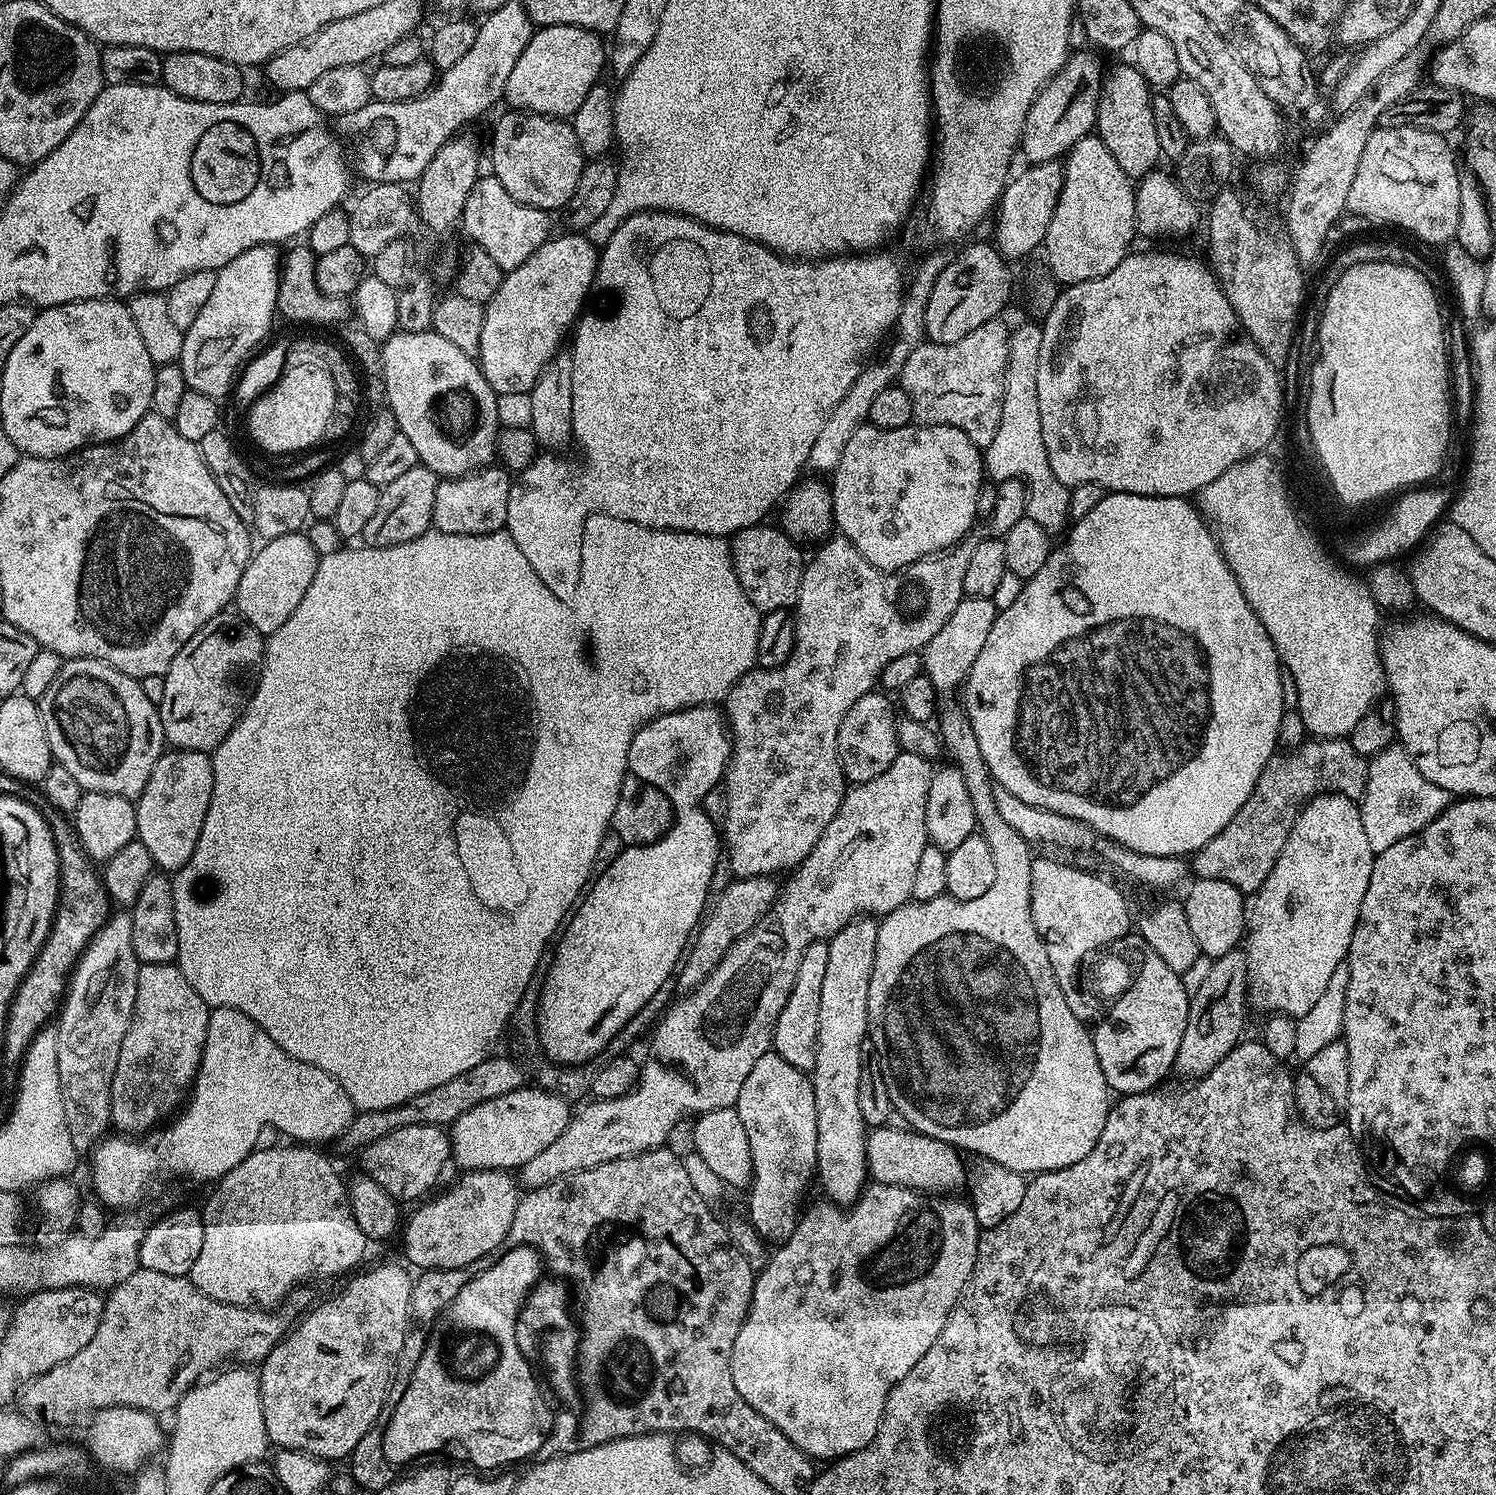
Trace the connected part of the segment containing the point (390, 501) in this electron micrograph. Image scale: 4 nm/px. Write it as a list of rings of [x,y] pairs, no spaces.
[[[417,466],[406,470],[406,474],[394,478],[394,482],[380,488],[378,506],[370,522],[366,522],[363,543],[370,548],[389,548],[402,542],[410,542],[432,528],[434,514],[434,494],[438,477],[429,468]]]

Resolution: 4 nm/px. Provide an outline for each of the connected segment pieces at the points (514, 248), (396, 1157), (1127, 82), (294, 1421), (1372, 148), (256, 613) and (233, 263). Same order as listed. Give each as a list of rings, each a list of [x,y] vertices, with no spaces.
[[[484,174],[474,182],[466,198],[462,228],[468,231],[472,239],[469,241],[475,247],[486,250],[486,254],[490,254],[490,258],[494,258],[494,262],[498,262],[500,269],[507,274],[522,266],[522,262],[526,262],[526,258],[530,258],[538,246],[550,239],[548,216],[545,209],[531,208],[506,194],[506,186],[502,186],[496,176]]]
[[[441,1125],[402,1126],[363,1149],[363,1171],[376,1180],[378,1186],[382,1186],[382,1190],[386,1190],[386,1194],[390,1194],[397,1202],[416,1199],[419,1201],[433,1191],[431,1188],[443,1174],[444,1167],[450,1164],[451,1155],[452,1142],[449,1133]]]
[[[1135,66],[1116,68],[1112,73],[1103,77],[1100,86],[1100,101],[1096,104],[1096,126],[1100,140],[1114,154],[1114,162],[1122,166],[1129,178],[1139,178],[1157,167],[1156,160],[1161,159],[1158,146],[1158,130],[1154,130],[1154,110],[1152,109],[1153,93],[1150,85],[1144,81],[1144,76]]]
[[[403,1263],[401,1264],[376,1264],[373,1268],[366,1269],[365,1272],[357,1271],[351,1277],[353,1280],[341,1290],[340,1296],[334,1297],[333,1300],[324,1300],[321,1304],[319,1301],[311,1311],[301,1315],[295,1327],[285,1335],[279,1344],[274,1346],[271,1354],[259,1365],[262,1418],[266,1422],[268,1439],[277,1449],[305,1452],[325,1462],[340,1459],[343,1461],[351,1456],[352,1451],[358,1446],[358,1442],[362,1442],[365,1434],[371,1428],[377,1427],[379,1420],[376,1419],[379,1418],[380,1411],[384,1408],[384,1399],[388,1396],[388,1383],[392,1380],[392,1371],[396,1368],[396,1359],[399,1358],[400,1351],[404,1348],[404,1335],[408,1332],[408,1324],[410,1325],[410,1317],[412,1316],[411,1296],[414,1280],[412,1276],[408,1277],[409,1269]]]
[[[1377,126],[1362,150],[1354,182],[1350,182],[1347,211],[1405,228],[1428,244],[1444,246],[1455,241],[1462,189],[1452,148],[1444,140],[1441,133],[1430,129]]]
[[[303,531],[282,534],[282,538],[261,543],[253,551],[252,558],[238,582],[235,611],[244,623],[251,628],[257,628],[262,634],[276,632],[278,626],[282,626],[282,622],[286,622],[286,618],[290,618],[290,614],[298,610],[298,602],[302,602],[306,590],[310,590],[310,582],[314,582],[316,577],[317,563],[316,550]]]
[[[259,244],[226,262],[216,272],[214,282],[214,294],[202,306],[198,318],[194,318],[194,326],[190,326],[184,333],[182,342],[182,354],[178,361],[182,374],[186,378],[189,389],[193,392],[201,392],[206,396],[221,398],[233,391],[234,381],[241,371],[242,365],[249,359],[252,347],[263,338],[272,324],[272,316],[277,315],[276,299],[278,298],[278,286],[280,285],[279,267],[282,256],[271,244]]]

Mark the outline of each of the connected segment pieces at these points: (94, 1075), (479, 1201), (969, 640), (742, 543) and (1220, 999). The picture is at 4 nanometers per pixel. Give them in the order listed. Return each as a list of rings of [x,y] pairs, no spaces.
[[[124,910],[113,911],[80,953],[58,1009],[60,1025],[55,1025],[54,1031],[62,1106],[70,1138],[80,1154],[87,1153],[110,1128],[112,1079],[122,1038],[126,1038],[134,1014],[140,966],[134,954],[131,915]]]
[[[477,1168],[465,1171],[463,1175],[464,1177],[449,1192],[425,1199],[423,1203],[416,1206],[421,1208],[414,1209],[409,1220],[407,1217],[402,1228],[402,1236],[404,1232],[404,1252],[408,1255],[407,1263],[413,1269],[414,1267],[416,1270],[466,1267],[509,1239],[514,1214],[518,1210],[522,1195],[517,1177],[511,1171],[499,1168]]]
[[[965,596],[958,602],[946,626],[942,626],[942,630],[938,630],[938,634],[934,634],[934,638],[930,638],[930,642],[922,650],[923,675],[928,676],[930,682],[934,682],[937,692],[947,694],[956,687],[956,691],[961,687],[978,654],[982,654],[982,646],[986,646],[986,637],[989,636],[997,615],[995,602],[987,596]]]
[[[768,522],[752,524],[731,537],[732,565],[738,582],[746,598],[760,613],[773,612],[779,608],[791,609],[800,596],[800,583],[804,577],[805,557],[800,557],[801,549],[795,540],[791,540],[779,527],[771,528]]]
[[[1243,951],[1227,952],[1215,957],[1207,966],[1202,986],[1191,993],[1188,1001],[1188,1025],[1186,1034],[1182,1034],[1182,1046],[1178,1046],[1178,1054],[1174,1065],[1175,1075],[1204,1076],[1230,1050],[1234,1050],[1241,1043],[1244,1032],[1244,1019],[1250,1013],[1248,999],[1248,962]]]

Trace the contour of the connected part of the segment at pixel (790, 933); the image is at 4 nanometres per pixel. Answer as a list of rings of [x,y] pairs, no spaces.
[[[901,752],[878,778],[845,791],[838,814],[834,814],[814,850],[791,873],[792,881],[785,888],[783,885],[768,912],[741,940],[730,946],[722,962],[718,962],[716,969],[697,988],[665,1014],[664,1021],[656,1028],[652,1060],[643,1061],[635,1088],[613,1100],[593,1099],[593,1104],[586,1105],[581,1112],[579,1109],[561,1136],[518,1169],[519,1183],[525,1189],[544,1188],[555,1180],[599,1164],[650,1152],[669,1143],[668,1135],[687,1112],[699,1114],[735,1105],[746,1078],[750,1078],[750,1070],[754,1070],[754,1062],[772,1048],[772,1031],[778,1014],[782,1014],[782,1006],[786,1006],[786,998],[790,998],[790,990],[794,990],[806,946],[815,940],[827,941],[858,916],[875,914],[883,918],[913,899],[914,873],[922,850],[930,842],[926,830],[926,798],[930,794],[933,771],[934,764],[929,757]]]

